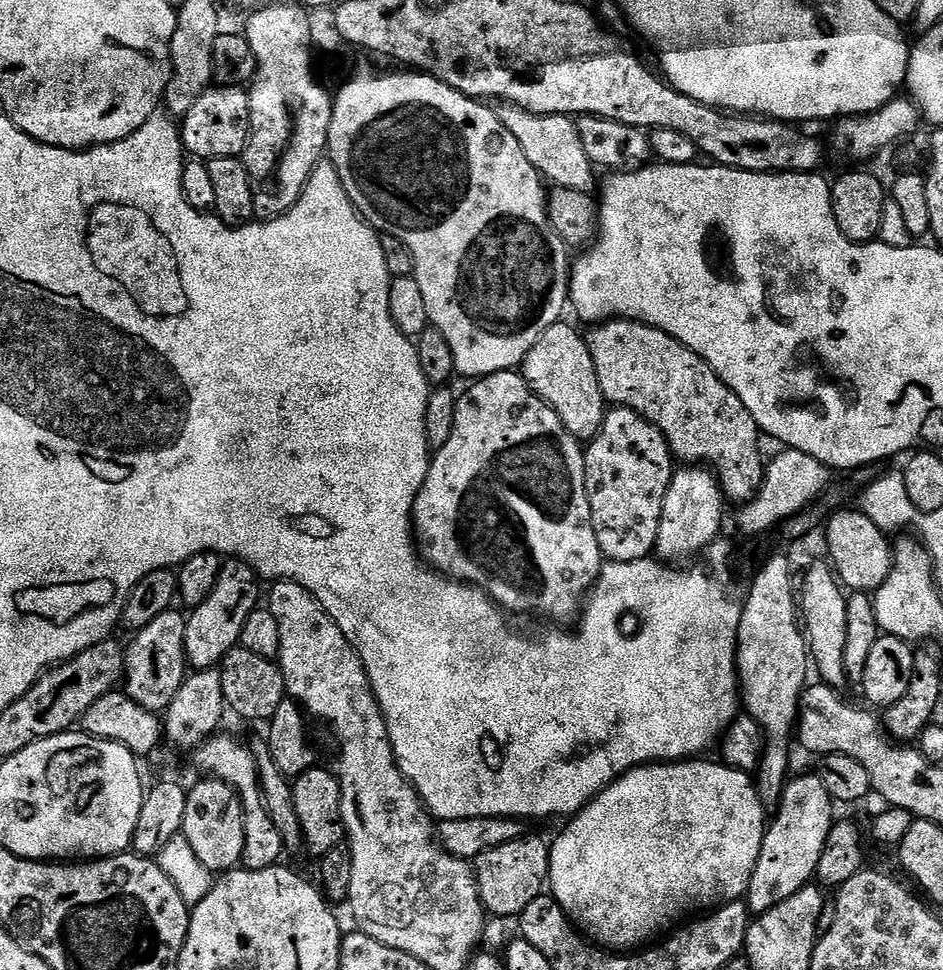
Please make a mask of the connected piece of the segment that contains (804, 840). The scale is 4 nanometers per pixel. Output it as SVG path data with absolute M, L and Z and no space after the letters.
M793 775L780 799L780 807L775 809L773 818L767 825L762 854L758 854L758 862L754 866L754 874L750 878L750 886L746 893L749 913L759 914L766 910L774 910L778 902L786 902L793 894L798 894L807 884L813 883L818 866L818 858L822 858L822 849L826 846L826 838L830 838L830 830L834 823L832 816L834 801L819 775Z

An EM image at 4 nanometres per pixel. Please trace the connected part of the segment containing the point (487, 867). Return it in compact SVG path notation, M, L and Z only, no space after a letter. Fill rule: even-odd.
M531 834L522 835L514 842L506 842L506 846L494 846L494 850L483 852L474 861L474 871L485 913L518 918L526 906L530 906L530 902L545 891L551 853L547 839L544 841L542 837Z

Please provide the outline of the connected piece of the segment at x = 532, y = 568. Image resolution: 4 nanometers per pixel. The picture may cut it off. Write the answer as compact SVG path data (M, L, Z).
M519 371L499 372L493 376L477 379L463 393L459 393L454 414L454 434L450 434L450 442L446 446L435 449L428 465L426 482L414 502L412 526L414 540L418 551L431 567L441 576L458 580L462 584L473 584L483 590L491 600L495 600L505 612L537 612L545 616L548 622L568 622L581 611L582 601L591 592L593 584L600 576L602 557L598 538L594 534L592 515L590 514L590 498L586 494L586 474L584 473L584 448L581 441L575 440L562 426L562 418L554 414L554 410L546 402L538 399L525 382Z

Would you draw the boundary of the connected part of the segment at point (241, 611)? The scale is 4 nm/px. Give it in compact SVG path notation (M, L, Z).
M235 558L223 561L220 577L210 590L210 598L202 602L197 608L191 609L186 620L186 658L189 665L196 670L212 670L223 660L224 655L237 647L242 634L242 626L246 626L246 618L261 603L262 588L255 570L246 562Z

